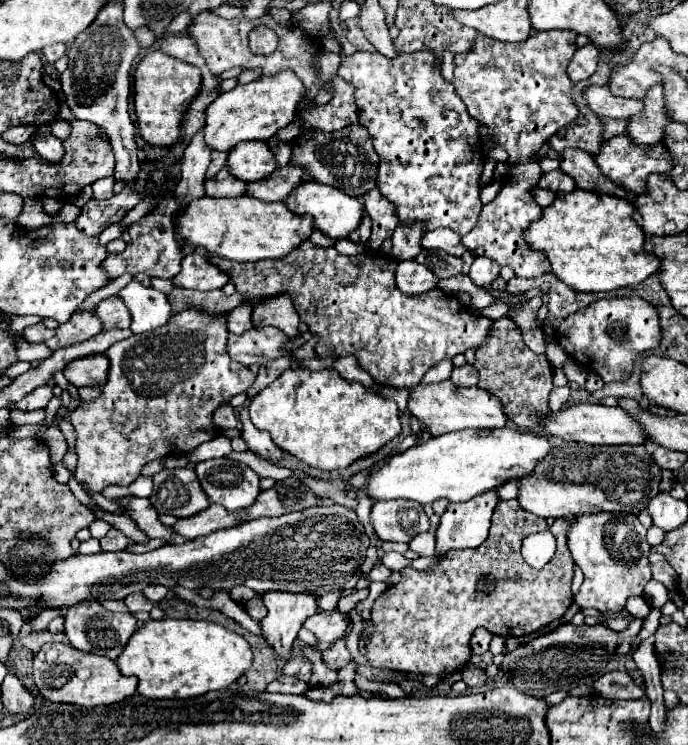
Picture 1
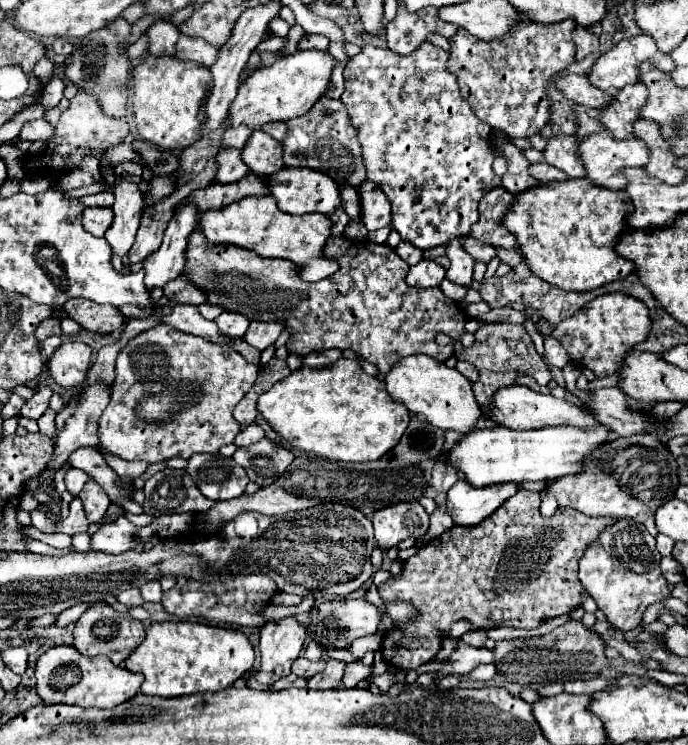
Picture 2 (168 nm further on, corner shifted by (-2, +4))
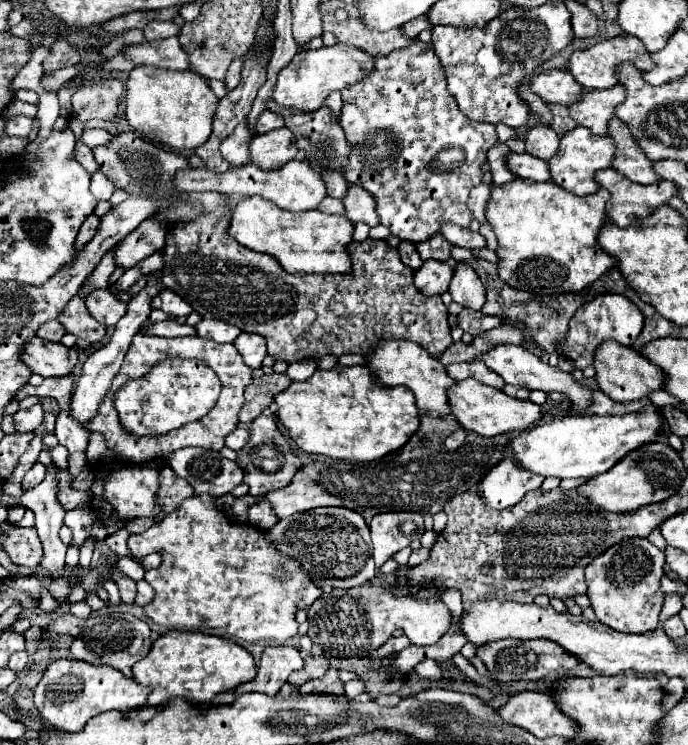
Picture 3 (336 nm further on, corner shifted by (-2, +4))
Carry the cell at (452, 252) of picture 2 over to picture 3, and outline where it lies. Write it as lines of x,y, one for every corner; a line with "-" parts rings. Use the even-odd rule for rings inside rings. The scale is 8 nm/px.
458,264
454,278
450,282
452,300
470,310
480,310
486,302
486,290
478,278
478,274
468,264

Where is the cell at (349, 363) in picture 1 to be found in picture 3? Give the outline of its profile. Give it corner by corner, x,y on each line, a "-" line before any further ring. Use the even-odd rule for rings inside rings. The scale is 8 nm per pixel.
306,358
306,360
298,360
292,362
286,370
286,374
290,376
290,380
306,380
316,372
316,360
314,358

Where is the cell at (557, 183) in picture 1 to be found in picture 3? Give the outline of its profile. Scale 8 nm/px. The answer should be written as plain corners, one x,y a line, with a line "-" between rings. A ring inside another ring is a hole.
510,152
506,156
506,168
524,180
534,180
534,182
542,182
542,180
550,180
550,172
548,172
548,164
544,160
538,160
530,154
514,154

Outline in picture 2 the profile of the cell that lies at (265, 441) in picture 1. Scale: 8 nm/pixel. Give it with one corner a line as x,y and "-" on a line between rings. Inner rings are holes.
250,424
244,430
240,430
240,434
236,436
234,444
236,446
250,446
250,444
256,444
258,440
262,440
262,438
266,438
266,432
262,430
262,426

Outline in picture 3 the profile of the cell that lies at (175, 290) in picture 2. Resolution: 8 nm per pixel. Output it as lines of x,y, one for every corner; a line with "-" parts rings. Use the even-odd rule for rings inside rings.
162,290
162,292
152,300
152,308
160,308
160,310
164,310
164,312
168,312
168,314
178,316
178,318
186,318
186,316
192,312
190,304
184,302
178,294
174,294
174,292
170,292
170,290

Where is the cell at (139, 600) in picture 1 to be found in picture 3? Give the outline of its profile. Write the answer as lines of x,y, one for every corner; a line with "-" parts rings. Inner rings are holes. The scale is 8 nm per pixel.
114,578
114,584
120,590
120,598
124,604
134,604
136,598
136,582
132,578

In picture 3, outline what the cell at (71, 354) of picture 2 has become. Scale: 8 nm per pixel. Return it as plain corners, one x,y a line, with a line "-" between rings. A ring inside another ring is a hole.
36,336
30,342
26,342
22,362
26,362
26,366
42,378
66,376
70,374
70,370
74,370
78,362
78,350
66,348
58,342
46,342

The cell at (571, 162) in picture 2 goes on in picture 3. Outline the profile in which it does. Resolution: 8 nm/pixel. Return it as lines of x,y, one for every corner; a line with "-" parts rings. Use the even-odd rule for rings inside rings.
534,126
524,134
526,152
542,160
550,160
556,154
558,142
560,138
550,126

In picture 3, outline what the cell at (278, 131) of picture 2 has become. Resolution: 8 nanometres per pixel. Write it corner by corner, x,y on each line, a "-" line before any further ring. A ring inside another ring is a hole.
264,110
264,112
258,116
258,120
256,120
256,134
266,134
266,132
276,130
276,128
280,128
280,126
284,126
282,116
280,116
280,114
274,114
274,112
270,112
270,110

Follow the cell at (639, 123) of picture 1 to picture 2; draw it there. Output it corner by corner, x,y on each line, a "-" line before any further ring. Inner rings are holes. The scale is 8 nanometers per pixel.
630,84
614,92
614,102
600,112
602,124
618,140
634,136
634,122
640,118
638,110
646,104
646,84

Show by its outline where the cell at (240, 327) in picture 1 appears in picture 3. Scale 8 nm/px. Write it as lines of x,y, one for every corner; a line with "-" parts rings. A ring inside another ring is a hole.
202,320
198,326
194,326
198,336
202,338
210,338
214,342
234,342
236,336
240,334
240,330
236,326
230,326
226,322
218,322
218,320

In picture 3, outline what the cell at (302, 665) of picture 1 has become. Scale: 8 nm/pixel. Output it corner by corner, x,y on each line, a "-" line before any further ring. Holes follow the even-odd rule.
309,656
304,659
304,668
294,672
294,674
290,674
288,682
292,686
302,686
308,680
322,678
329,667
329,661
324,656

